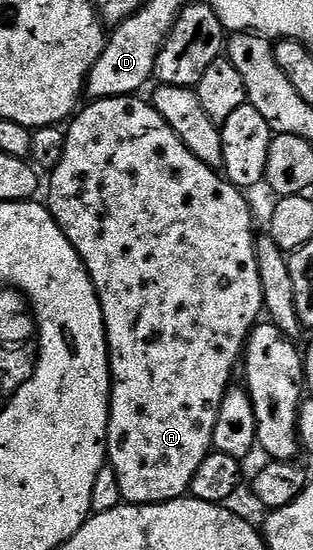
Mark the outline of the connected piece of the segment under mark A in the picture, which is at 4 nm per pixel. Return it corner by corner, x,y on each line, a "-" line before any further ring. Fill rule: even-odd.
131,95
129,97
105,97
99,101
91,100
89,102
90,106
86,110
83,108
69,122
68,128
66,129
64,159
60,159
60,167
56,167
49,174
50,201
48,200
48,208
50,214
54,217
54,222
60,227
60,231
64,231
68,243
72,243
72,247
80,255
80,259
92,279
94,290
98,293
98,302
102,308
102,318
106,324
106,344
110,350
110,422
108,423
108,431
106,432
106,452
108,454
109,468
114,469
116,471
116,479
120,479
120,491
122,492
123,502
131,505
157,505
160,501
175,501
177,497
187,496
190,484
200,467
200,463
206,458
207,453
211,452
214,443
216,419
220,415
220,407
224,403
224,395
232,388
230,376
234,373
234,364
237,361
239,364
246,347
246,339
250,336
251,329
259,324
260,318
264,313
264,306
262,303
262,288
260,287
260,267
256,263
254,213
250,210
249,203
246,202
247,194
226,180
225,176
219,170
212,169
209,165
200,163
200,159
196,159
196,155
192,155
192,151
188,151
188,147
184,147
184,143
171,131
168,123
164,123
162,116
154,110
153,104
149,100
141,101
140,98
141,96

